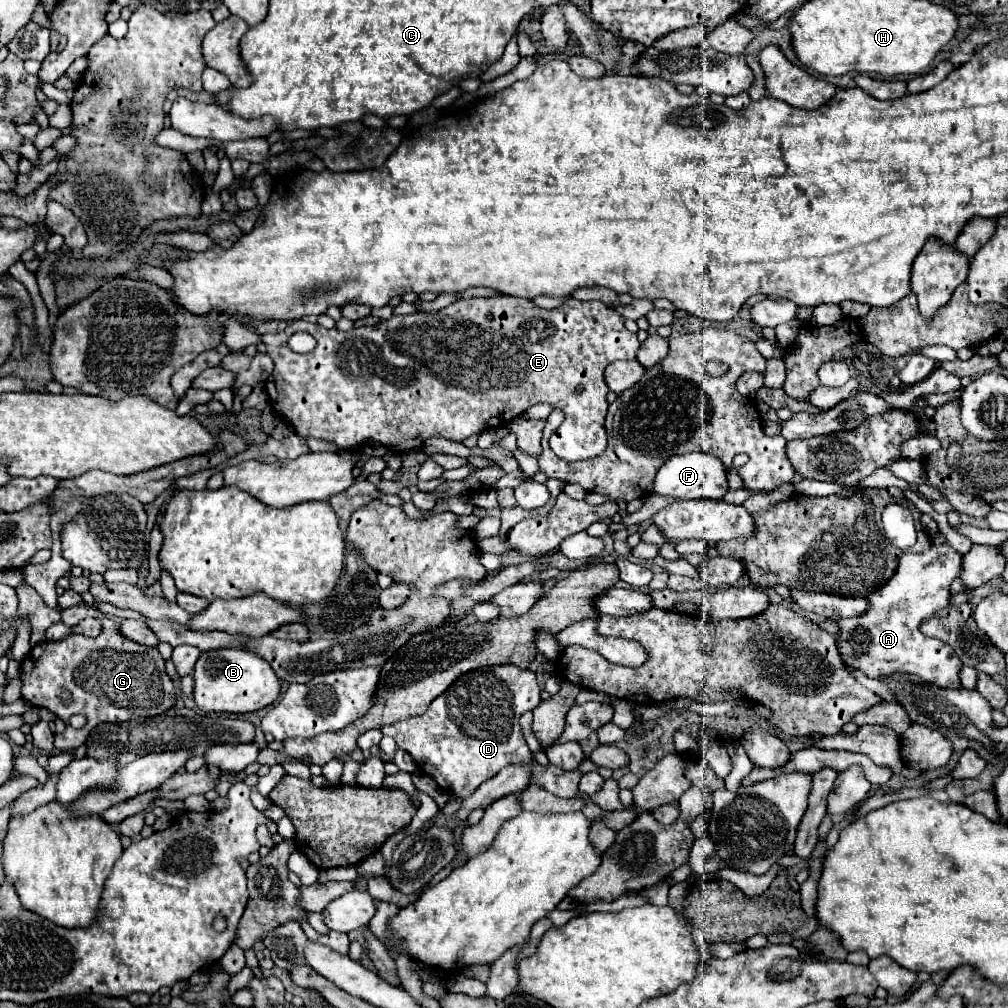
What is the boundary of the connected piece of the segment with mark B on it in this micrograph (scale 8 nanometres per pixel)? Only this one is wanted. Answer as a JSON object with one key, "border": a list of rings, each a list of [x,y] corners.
{"border":[[[214,649],[200,655],[194,667],[194,701],[206,713],[250,713],[276,701],[280,679],[272,667],[246,649]]]}

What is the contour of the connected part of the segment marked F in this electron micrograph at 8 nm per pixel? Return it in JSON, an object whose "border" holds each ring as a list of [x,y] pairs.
{"border":[[[684,453],[670,457],[654,477],[652,493],[674,497],[674,499],[722,499],[728,491],[726,483],[726,469],[722,461],[708,453]]]}

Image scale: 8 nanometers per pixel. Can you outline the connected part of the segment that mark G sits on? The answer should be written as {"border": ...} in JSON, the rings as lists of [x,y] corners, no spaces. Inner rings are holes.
{"border":[[[84,601],[80,605],[64,609],[60,615],[62,621],[82,621],[84,617],[96,617],[100,621],[106,621],[106,627],[102,635],[96,639],[70,633],[66,639],[60,641],[42,641],[30,649],[30,653],[24,657],[20,665],[22,699],[34,707],[46,707],[66,723],[64,733],[56,735],[56,749],[78,749],[84,743],[84,737],[88,737],[90,729],[100,723],[154,717],[168,711],[174,705],[176,693],[164,669],[162,655],[156,647],[136,645],[134,641],[120,637],[118,617],[106,617]],[[62,689],[70,693],[72,703],[62,703]],[[74,713],[82,713],[88,717],[86,727],[70,727],[70,717]]]}

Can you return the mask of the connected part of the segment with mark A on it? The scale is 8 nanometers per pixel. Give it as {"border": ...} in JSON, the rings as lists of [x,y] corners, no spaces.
{"border":[[[932,543],[924,553],[906,551],[894,577],[868,597],[870,609],[860,617],[838,621],[842,631],[838,639],[842,661],[872,679],[892,673],[916,673],[922,681],[938,687],[960,687],[958,671],[962,661],[950,645],[926,637],[920,631],[920,623],[934,615],[934,607],[950,605],[950,583],[960,575],[962,557],[954,547],[938,543]]]}

